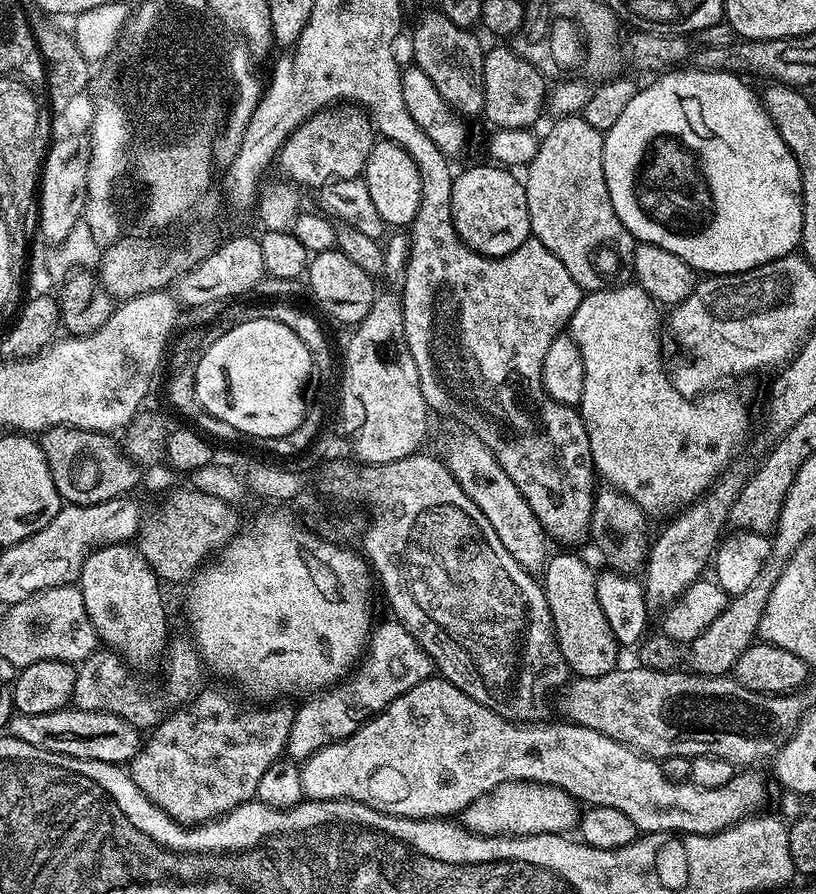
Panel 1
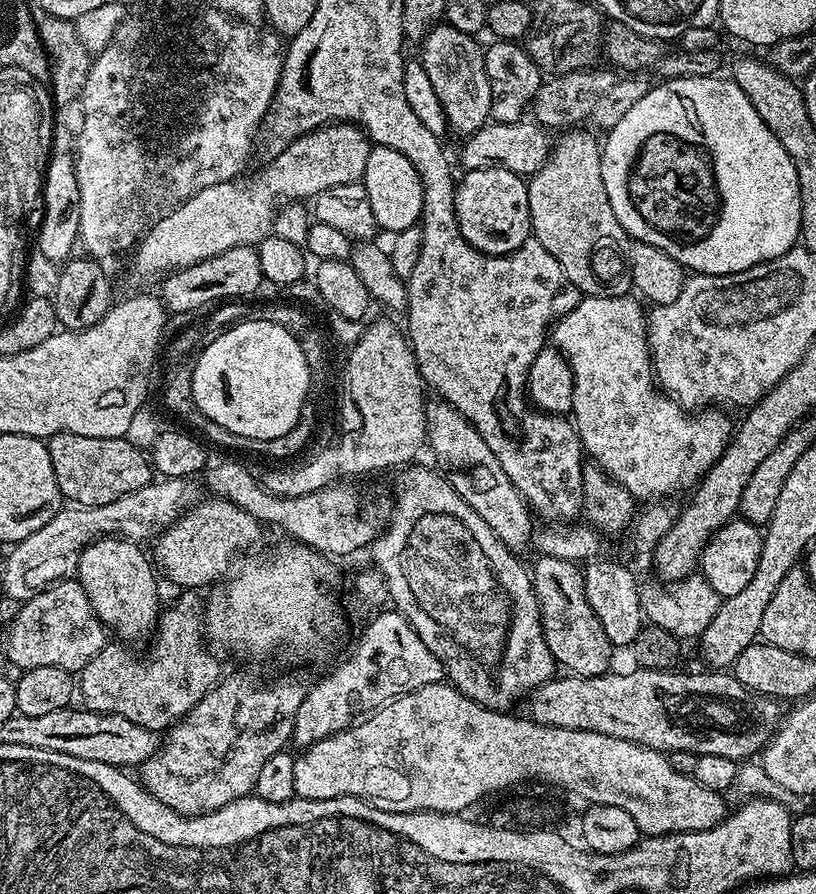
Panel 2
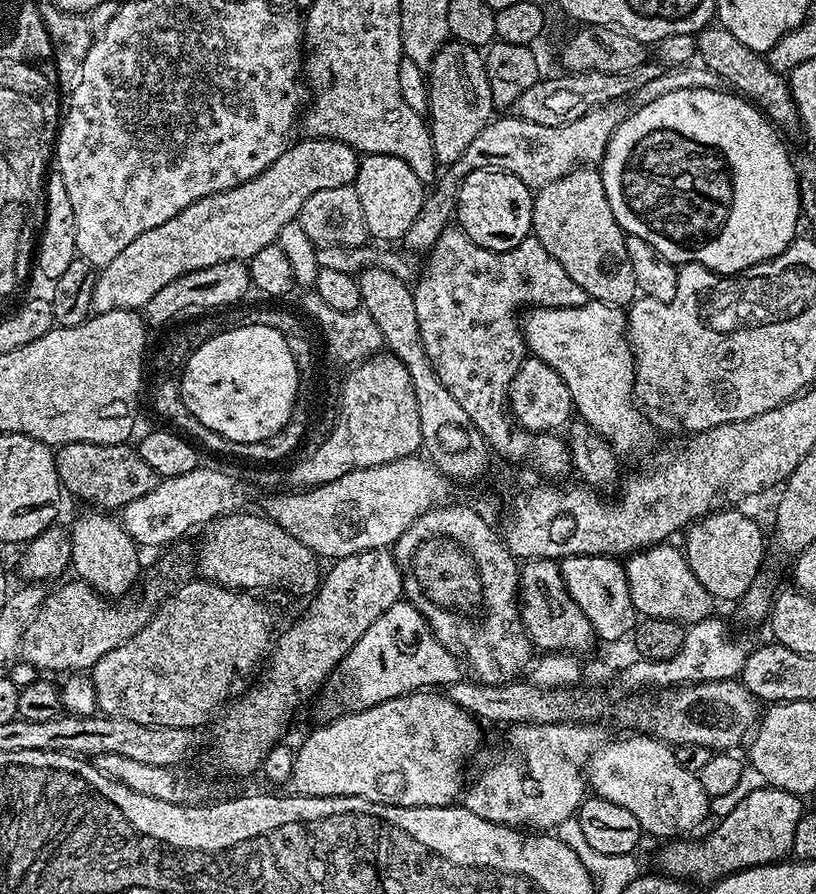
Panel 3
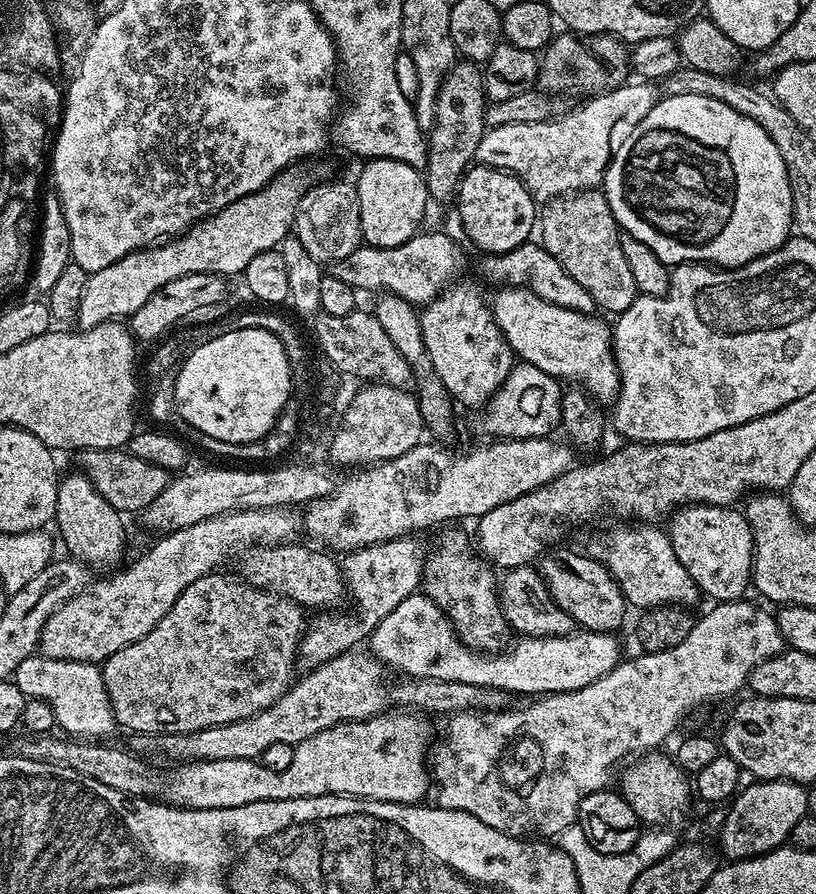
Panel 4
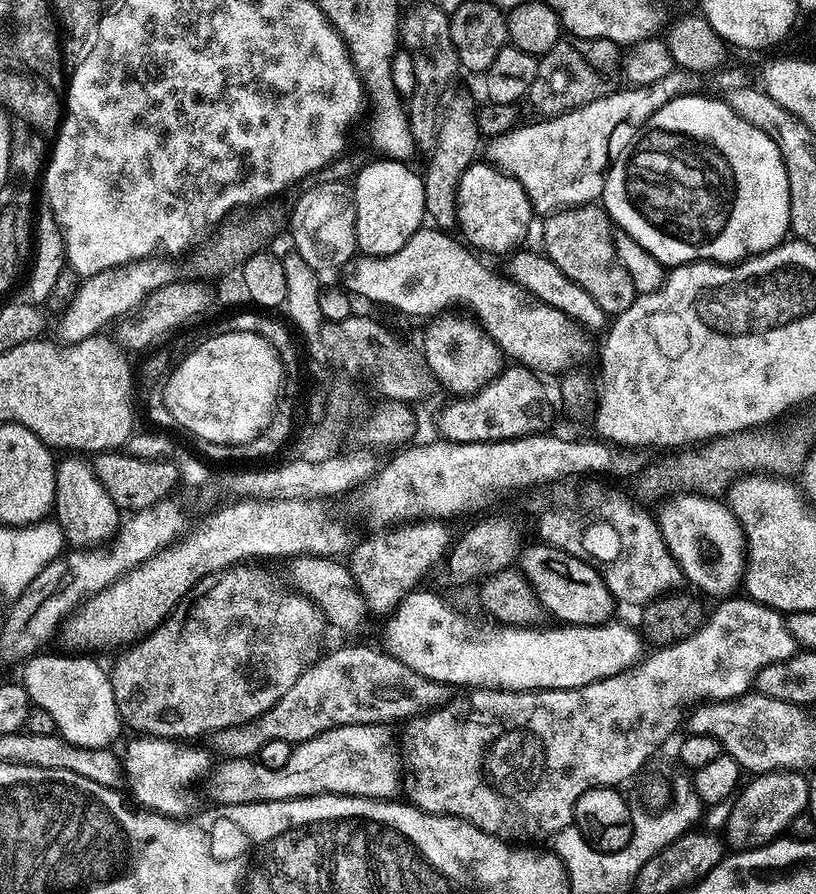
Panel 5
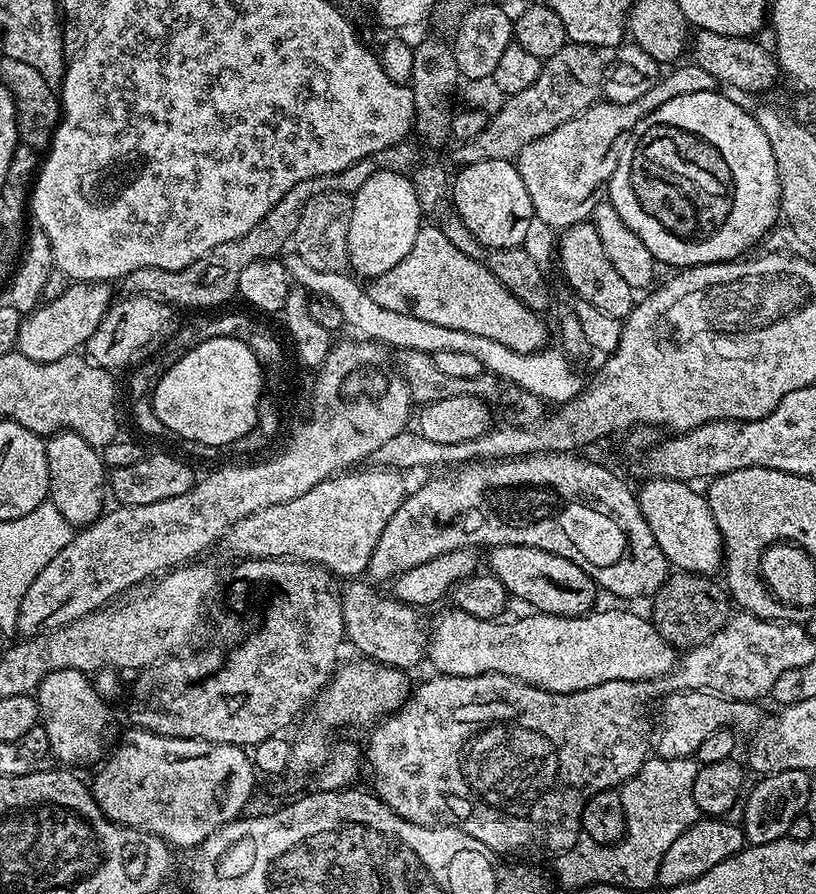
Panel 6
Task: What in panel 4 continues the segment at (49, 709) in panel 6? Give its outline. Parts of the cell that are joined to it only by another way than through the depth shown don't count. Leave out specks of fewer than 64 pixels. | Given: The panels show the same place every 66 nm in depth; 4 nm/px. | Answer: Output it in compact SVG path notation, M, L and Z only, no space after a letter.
M33 654L18 664L14 682L26 698L47 701L57 725L64 728L62 730L67 735L96 740L108 737L106 735L117 727L112 704L106 694L103 671L97 665Z

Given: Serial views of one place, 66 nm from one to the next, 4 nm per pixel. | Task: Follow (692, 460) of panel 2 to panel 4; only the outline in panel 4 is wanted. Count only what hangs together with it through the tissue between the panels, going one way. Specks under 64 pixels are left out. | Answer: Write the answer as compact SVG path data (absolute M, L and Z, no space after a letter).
M504 286L499 291L500 293L490 300L492 319L500 327L500 333L512 347L513 353L523 363L538 366L538 370L555 376L561 382L575 382L581 385L589 396L597 401L615 401L616 391L620 388L620 375L616 369L616 359L612 357L612 328L609 321L607 324L606 321L599 320L599 318L604 319L599 315L554 306L528 288Z

